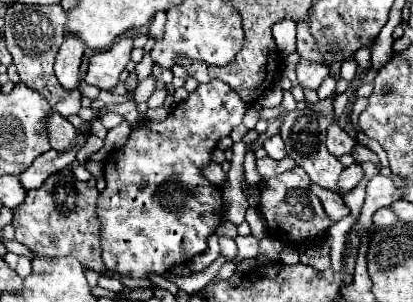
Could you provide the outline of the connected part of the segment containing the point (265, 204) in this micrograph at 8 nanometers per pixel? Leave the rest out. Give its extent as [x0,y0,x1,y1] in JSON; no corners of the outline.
[259,167,333,243]

